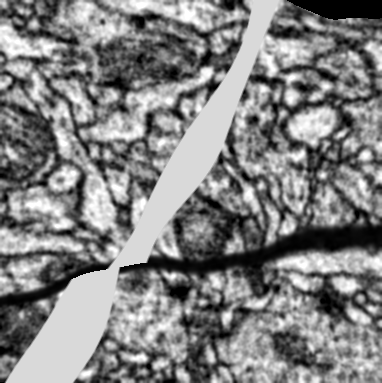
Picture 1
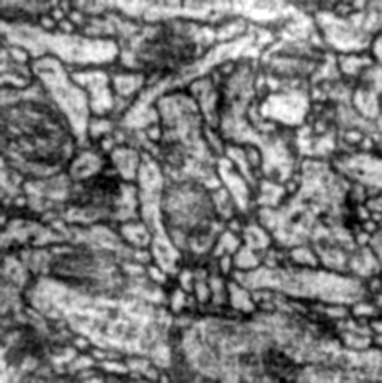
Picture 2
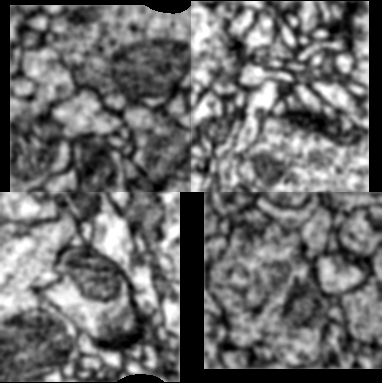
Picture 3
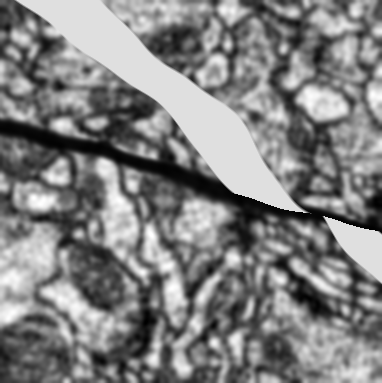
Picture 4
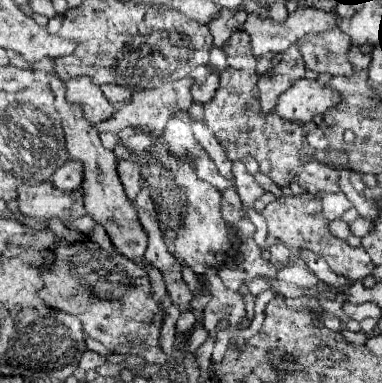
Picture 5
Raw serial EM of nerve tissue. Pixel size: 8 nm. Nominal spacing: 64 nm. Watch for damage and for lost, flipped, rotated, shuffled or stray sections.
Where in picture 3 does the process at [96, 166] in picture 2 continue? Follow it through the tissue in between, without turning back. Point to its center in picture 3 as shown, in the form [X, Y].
[66, 188]

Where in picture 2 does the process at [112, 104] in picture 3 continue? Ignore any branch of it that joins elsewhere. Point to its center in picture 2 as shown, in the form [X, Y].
[126, 84]

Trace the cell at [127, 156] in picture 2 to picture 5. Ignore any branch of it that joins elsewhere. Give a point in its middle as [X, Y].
[130, 176]

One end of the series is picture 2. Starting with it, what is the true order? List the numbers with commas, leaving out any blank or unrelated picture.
2, 1, 5, 4, 3

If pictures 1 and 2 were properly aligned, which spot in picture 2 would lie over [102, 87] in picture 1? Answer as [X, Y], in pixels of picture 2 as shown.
[120, 83]

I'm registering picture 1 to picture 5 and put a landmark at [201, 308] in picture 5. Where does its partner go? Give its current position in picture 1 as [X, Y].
[219, 296]

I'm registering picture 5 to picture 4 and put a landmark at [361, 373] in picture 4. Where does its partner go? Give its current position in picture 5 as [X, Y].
[366, 378]

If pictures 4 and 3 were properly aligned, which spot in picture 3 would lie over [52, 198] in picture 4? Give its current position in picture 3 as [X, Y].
[43, 204]

